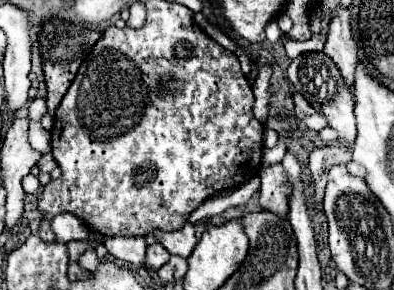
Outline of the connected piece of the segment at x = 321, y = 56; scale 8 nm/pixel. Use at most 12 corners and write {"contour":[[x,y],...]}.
{"contour":[[321,51],[287,69],[293,89],[327,117],[339,143],[357,137],[355,95]]}

